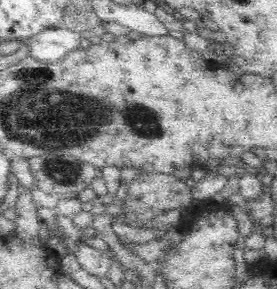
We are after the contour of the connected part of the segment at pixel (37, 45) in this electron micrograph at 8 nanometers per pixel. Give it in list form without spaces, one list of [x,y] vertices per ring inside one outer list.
[[[67,27],[46,29],[28,41],[30,55],[40,61],[56,63],[78,48],[81,39],[80,33]]]

